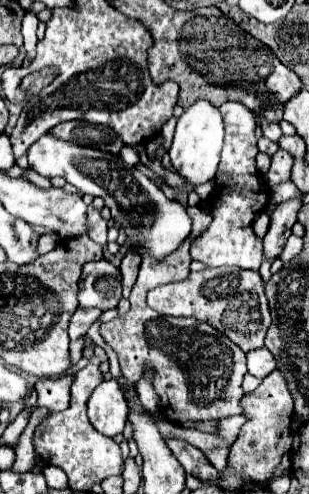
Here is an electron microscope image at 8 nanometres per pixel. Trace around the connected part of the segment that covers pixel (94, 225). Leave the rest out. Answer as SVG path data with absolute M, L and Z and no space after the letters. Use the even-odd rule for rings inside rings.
M89 205L87 223L89 223L89 237L95 243L105 245L107 243L107 221L101 217L101 211L95 205Z

